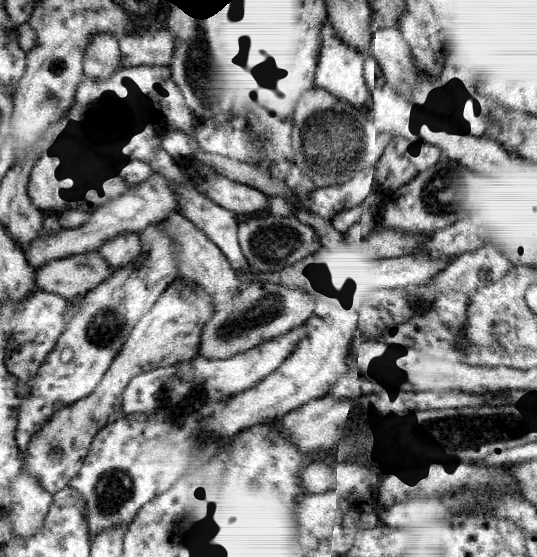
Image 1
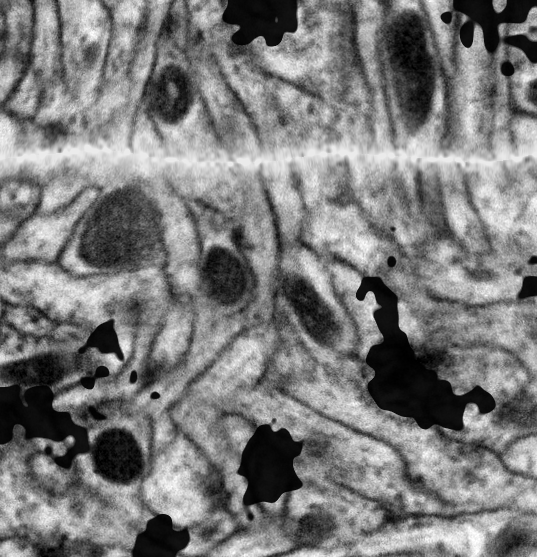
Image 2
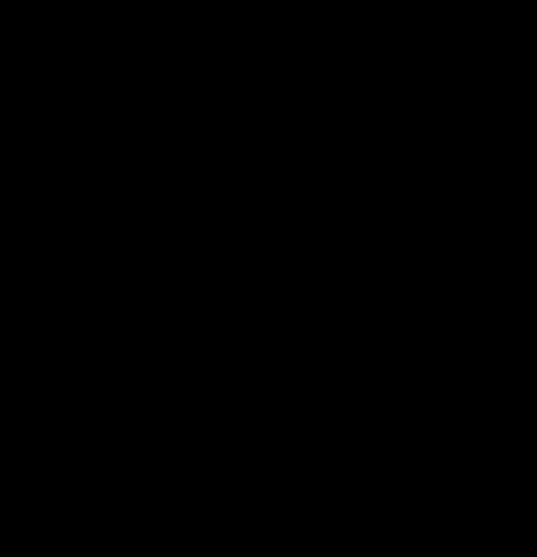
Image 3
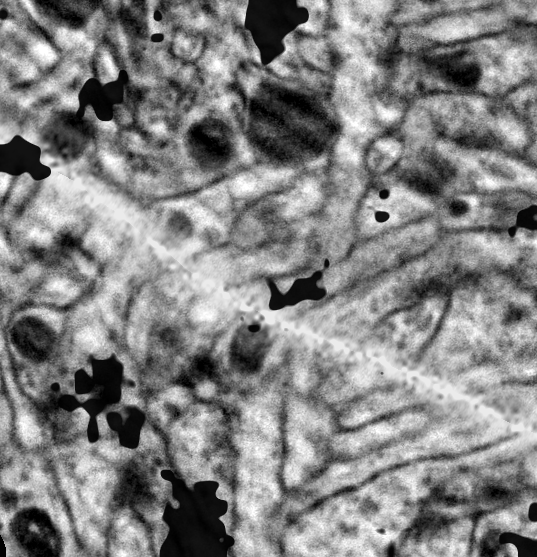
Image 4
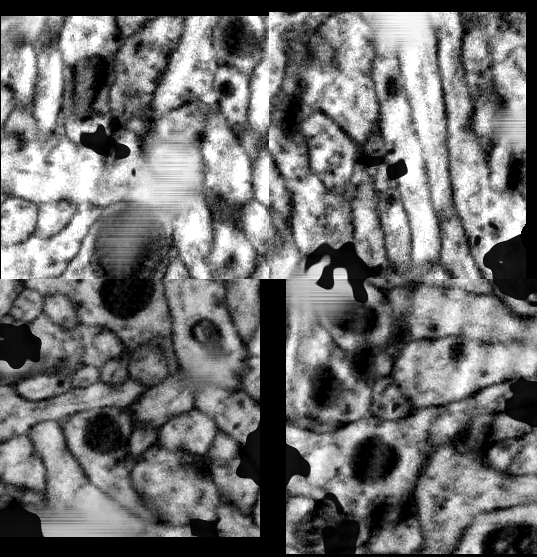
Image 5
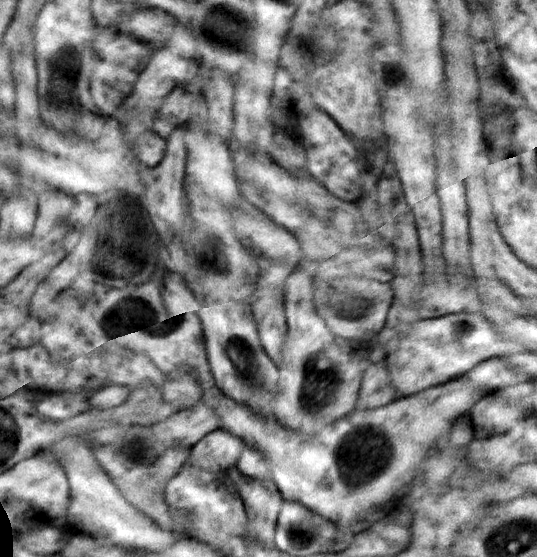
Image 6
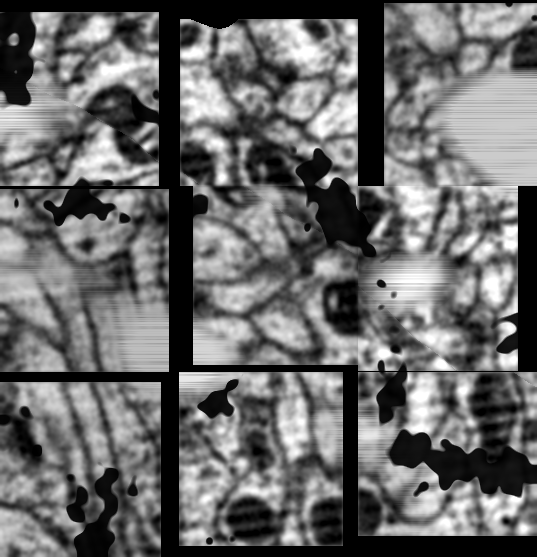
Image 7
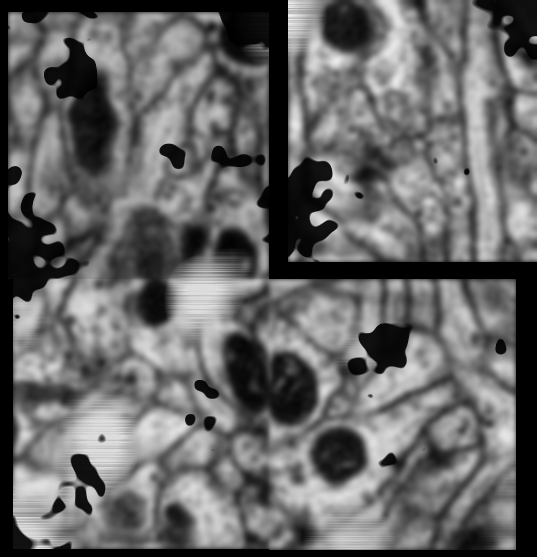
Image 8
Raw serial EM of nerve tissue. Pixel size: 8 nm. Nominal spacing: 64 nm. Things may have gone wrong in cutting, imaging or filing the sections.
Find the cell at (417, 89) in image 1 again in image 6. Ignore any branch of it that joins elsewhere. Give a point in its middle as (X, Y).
(53, 210)

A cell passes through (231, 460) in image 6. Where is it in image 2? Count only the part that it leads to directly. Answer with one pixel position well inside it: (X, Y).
(240, 437)

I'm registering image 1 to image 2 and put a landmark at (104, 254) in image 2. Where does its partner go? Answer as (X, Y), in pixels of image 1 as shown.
(311, 133)

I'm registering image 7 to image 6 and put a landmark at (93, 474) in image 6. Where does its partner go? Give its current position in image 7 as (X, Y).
(436, 40)

